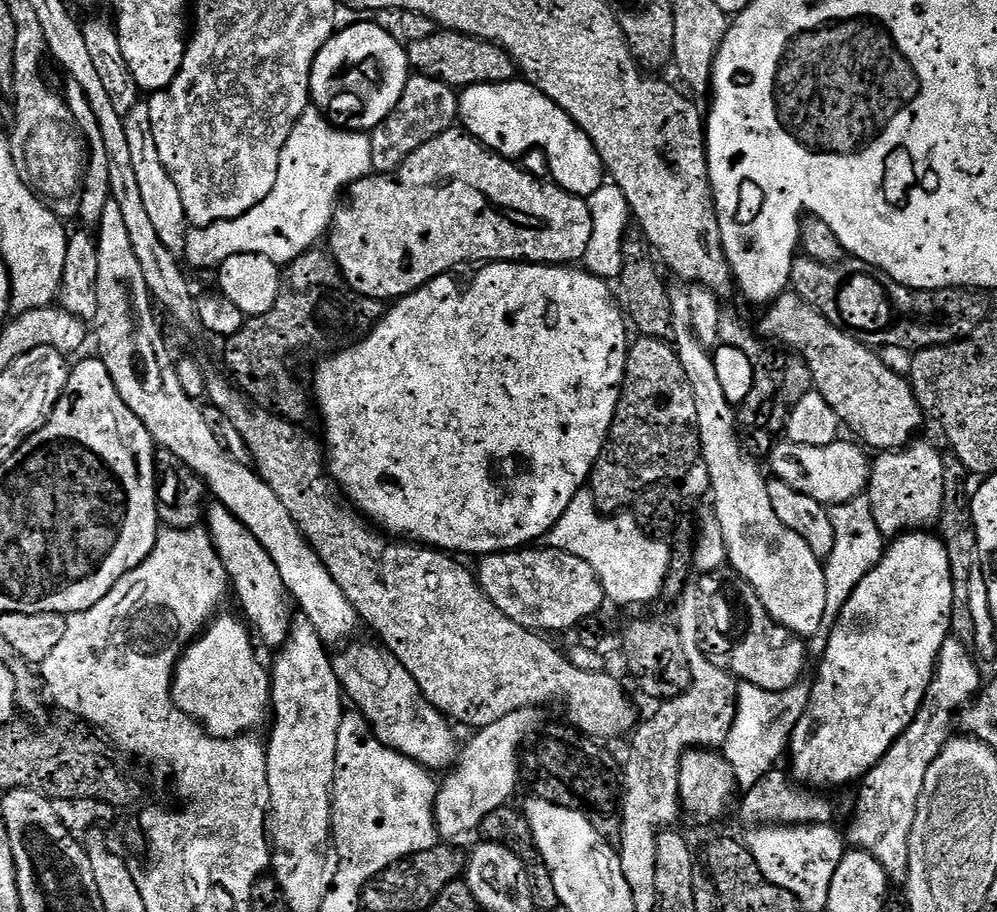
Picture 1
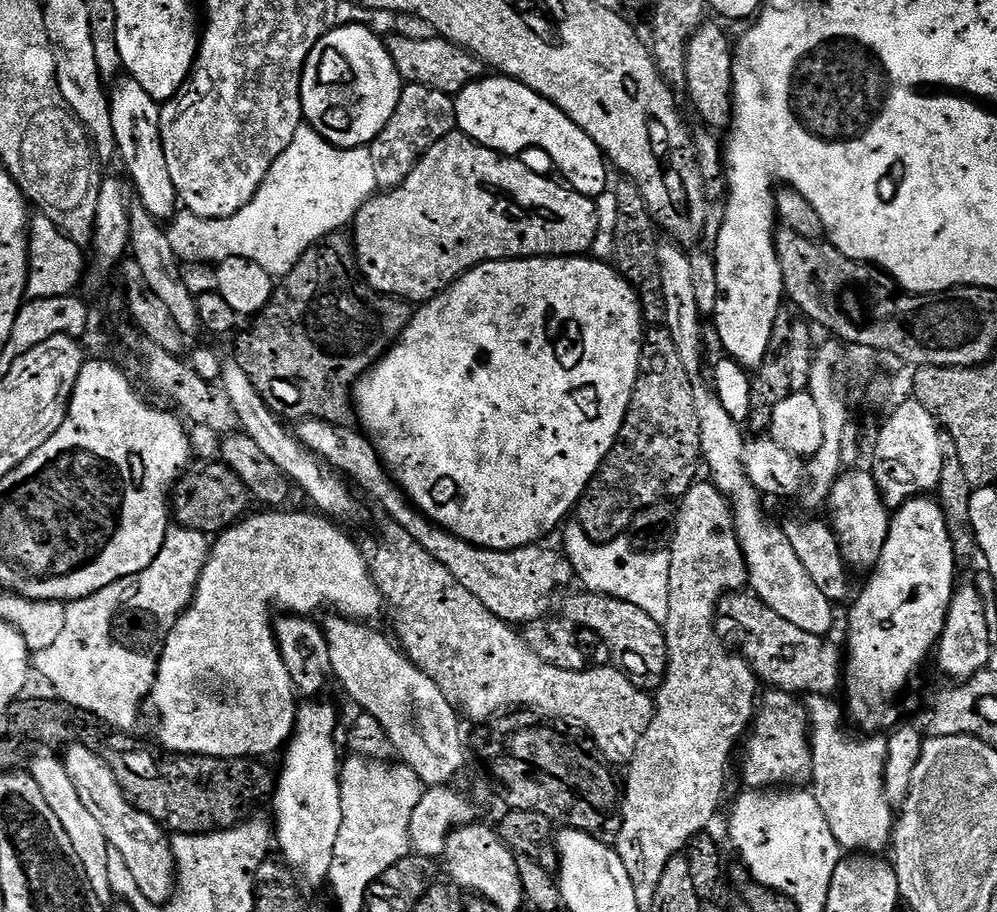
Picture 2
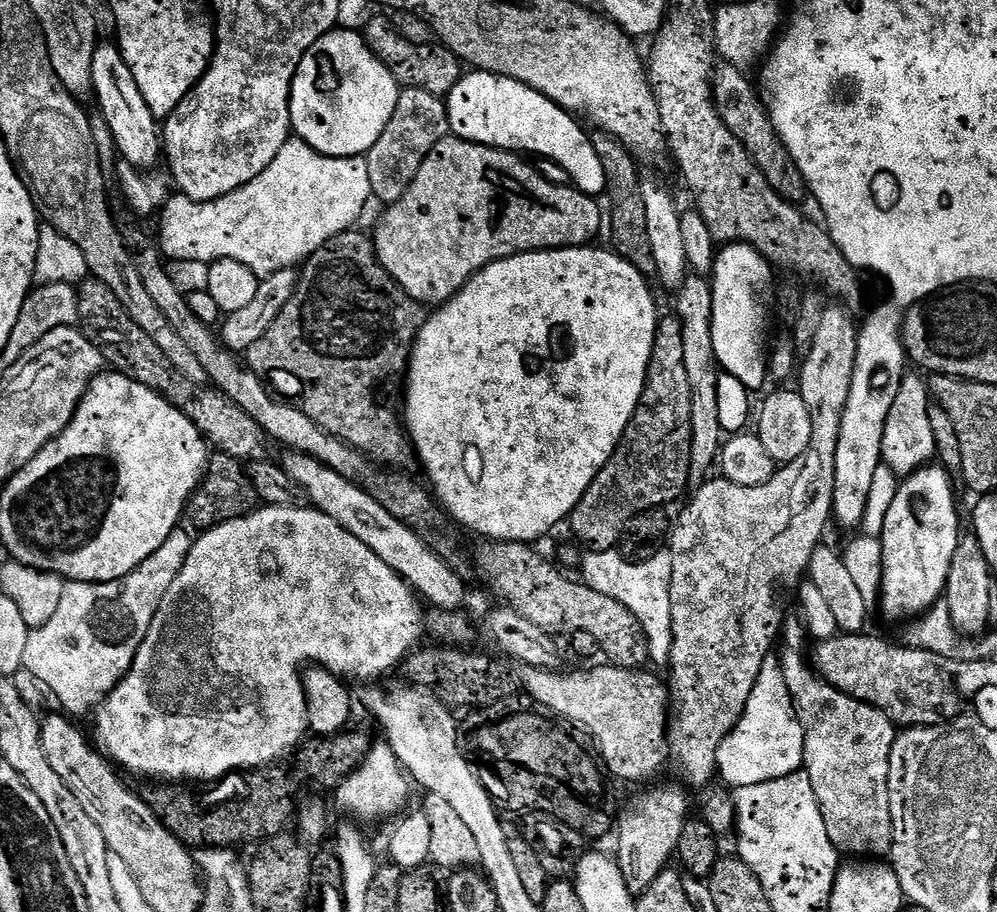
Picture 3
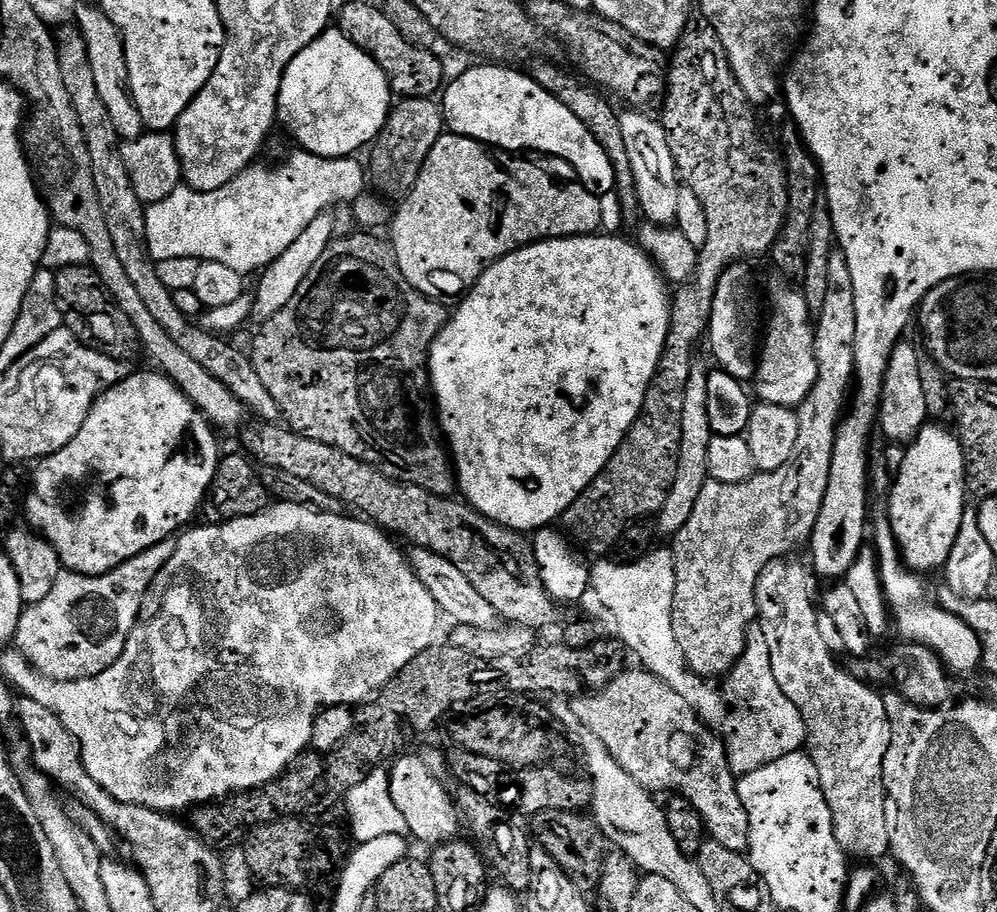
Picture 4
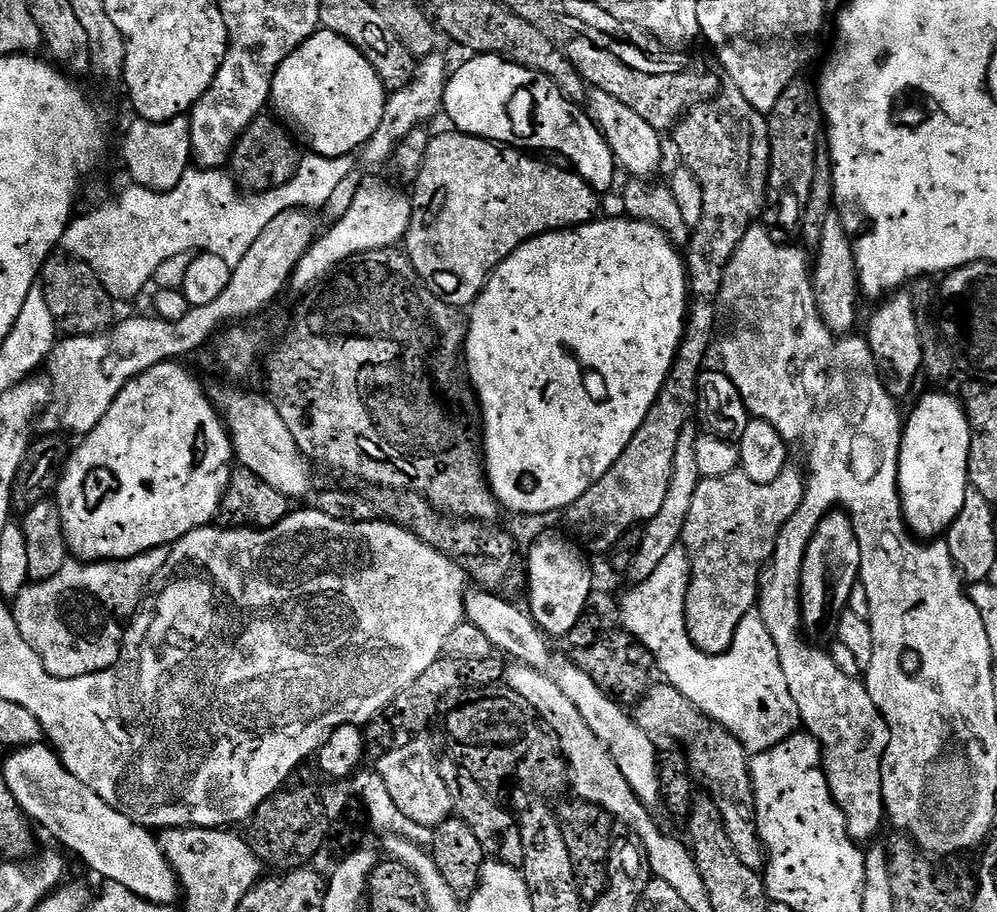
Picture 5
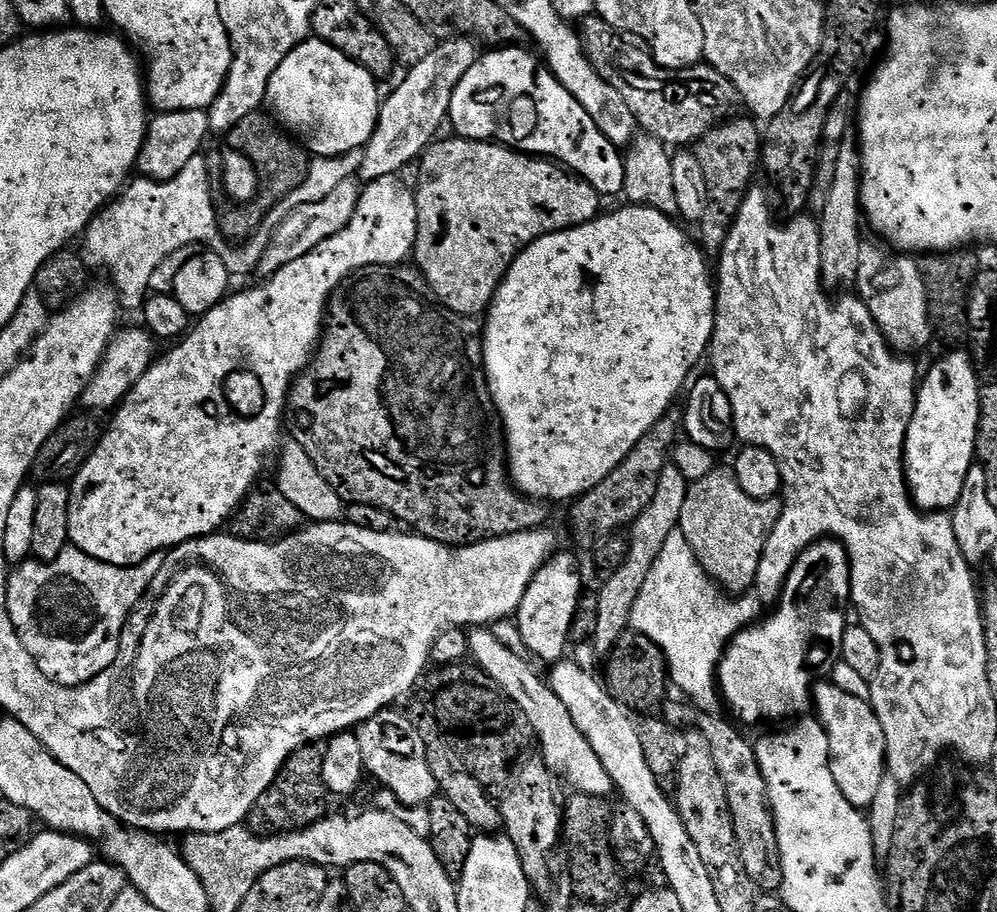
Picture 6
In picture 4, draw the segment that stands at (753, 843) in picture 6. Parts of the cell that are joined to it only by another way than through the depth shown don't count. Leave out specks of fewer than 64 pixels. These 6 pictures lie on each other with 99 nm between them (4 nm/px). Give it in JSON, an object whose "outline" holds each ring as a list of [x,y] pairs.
{"outline":[[[625,670],[605,688],[591,694],[577,696],[571,701],[578,722],[590,730],[606,746],[606,750],[648,792],[653,794],[679,794],[702,814],[705,833],[726,850],[744,854],[750,842],[750,818],[746,814],[746,806],[742,806],[742,798],[738,794],[737,775],[728,761],[728,752],[724,749],[724,741],[697,716],[696,711],[682,698],[682,694],[666,686],[662,678],[652,672]]]}

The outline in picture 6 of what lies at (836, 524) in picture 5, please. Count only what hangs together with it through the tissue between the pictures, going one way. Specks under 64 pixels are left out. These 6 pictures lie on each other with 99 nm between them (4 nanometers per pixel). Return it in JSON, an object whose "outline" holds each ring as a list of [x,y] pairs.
{"outline":[[[831,538],[811,544],[796,559],[773,612],[759,626],[741,630],[720,660],[718,691],[741,725],[799,717],[813,707],[813,689],[841,660],[844,612],[851,599],[852,561],[843,544]]]}

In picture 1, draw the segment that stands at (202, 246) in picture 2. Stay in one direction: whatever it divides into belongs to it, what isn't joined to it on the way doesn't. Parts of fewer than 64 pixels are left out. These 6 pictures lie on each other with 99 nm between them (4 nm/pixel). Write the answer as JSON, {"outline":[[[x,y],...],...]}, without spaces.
{"outline":[[[310,106],[290,130],[286,146],[282,146],[274,190],[257,200],[249,212],[232,220],[219,220],[205,228],[193,227],[186,238],[183,259],[196,268],[216,270],[234,254],[262,254],[275,264],[287,266],[329,231],[336,205],[348,185],[371,172],[371,135],[341,130],[329,124],[319,108]]]}

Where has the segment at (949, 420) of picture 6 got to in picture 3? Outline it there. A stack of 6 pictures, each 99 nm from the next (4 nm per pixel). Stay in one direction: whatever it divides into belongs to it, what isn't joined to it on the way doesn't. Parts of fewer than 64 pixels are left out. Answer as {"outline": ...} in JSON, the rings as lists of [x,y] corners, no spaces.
{"outline":[[[932,467],[919,468],[899,481],[879,535],[884,573],[878,604],[892,620],[900,620],[910,612],[925,613],[943,597],[950,562],[954,562],[954,550],[962,535],[956,496],[952,493],[954,480],[944,468]]]}

